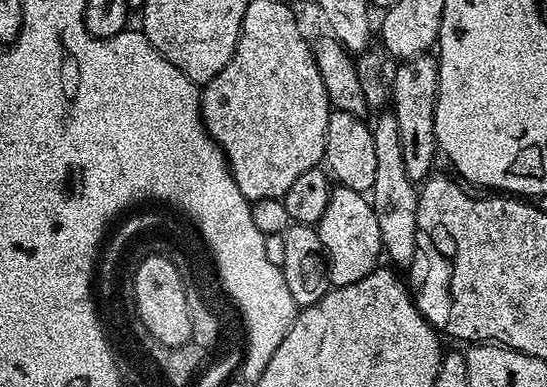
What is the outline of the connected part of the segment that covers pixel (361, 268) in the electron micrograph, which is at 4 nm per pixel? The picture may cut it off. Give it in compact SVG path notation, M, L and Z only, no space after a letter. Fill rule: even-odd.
M332 187L329 206L325 206L325 214L321 214L317 231L323 255L327 258L327 276L331 279L331 288L344 288L353 282L361 282L361 278L380 267L384 255L381 230L377 227L377 214L364 193Z

